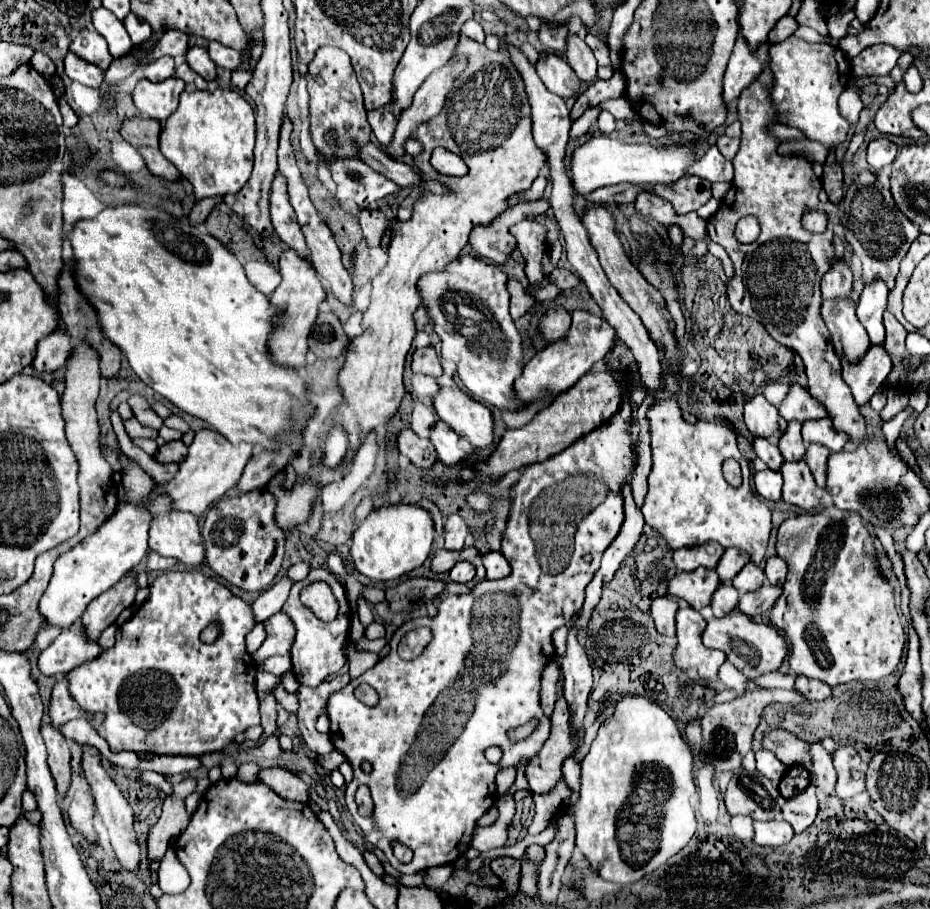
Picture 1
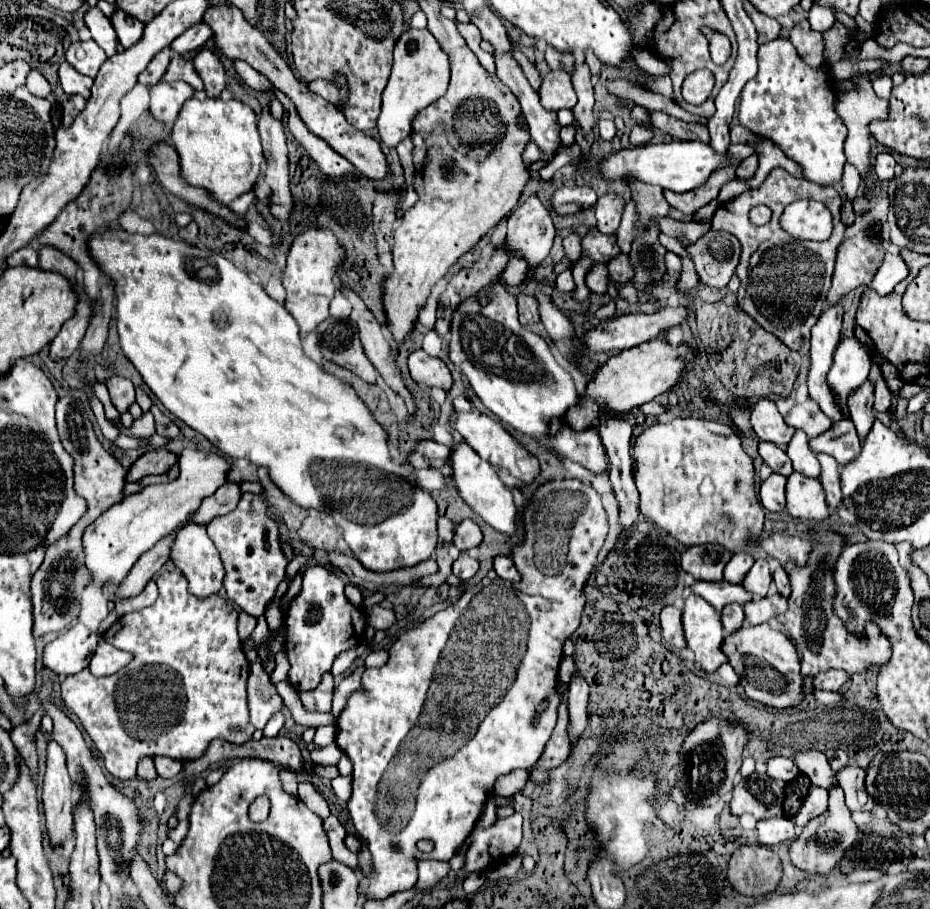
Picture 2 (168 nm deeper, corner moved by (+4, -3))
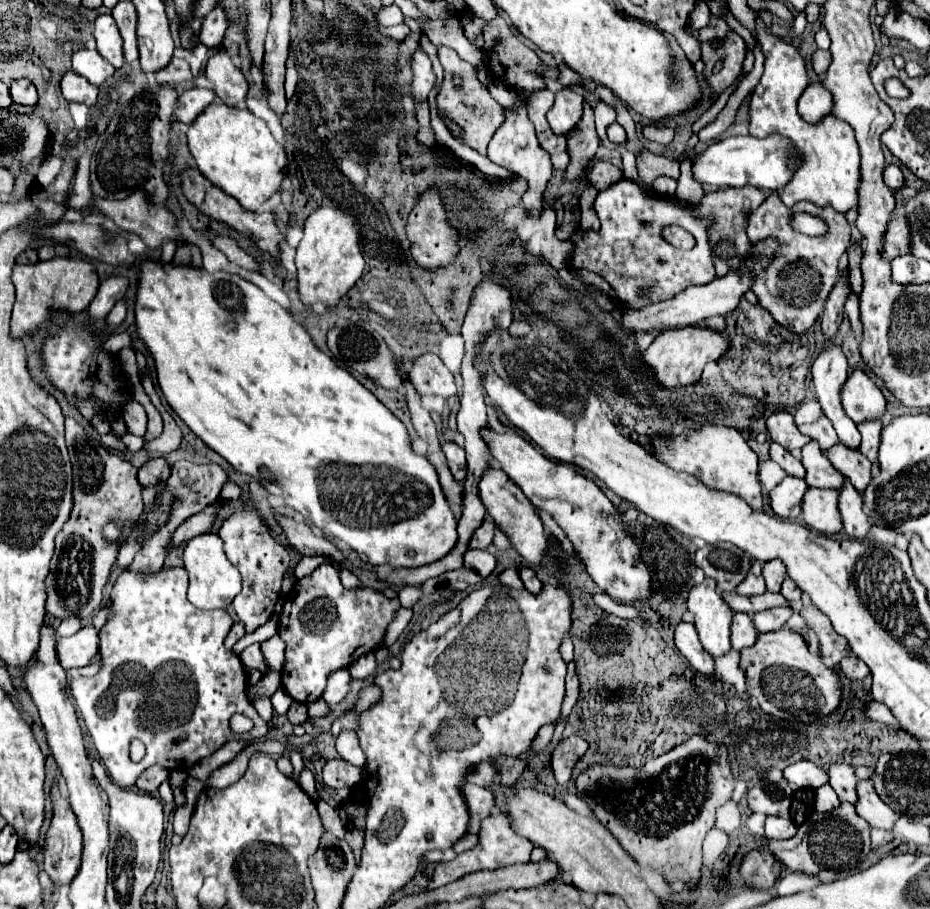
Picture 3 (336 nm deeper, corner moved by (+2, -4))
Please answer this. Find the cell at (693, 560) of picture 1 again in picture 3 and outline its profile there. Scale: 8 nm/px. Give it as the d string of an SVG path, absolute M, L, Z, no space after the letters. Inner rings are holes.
M728 542L708 544L696 550L694 564L704 570L706 578L716 580L718 592L732 592L736 584L746 576L752 556Z

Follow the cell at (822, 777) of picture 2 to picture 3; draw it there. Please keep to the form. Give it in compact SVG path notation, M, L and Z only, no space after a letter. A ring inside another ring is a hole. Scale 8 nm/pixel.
M830 764L826 768L828 774L828 784L834 788L834 792L838 794L838 798L842 802L850 802L854 804L856 800L856 776L854 776L854 768L848 764Z

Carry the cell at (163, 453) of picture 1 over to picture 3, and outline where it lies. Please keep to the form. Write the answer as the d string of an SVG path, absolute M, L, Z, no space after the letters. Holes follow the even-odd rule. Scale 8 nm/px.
M152 458L138 470L138 480L142 486L156 486L160 480L168 480L168 476L170 464L166 462L166 458Z

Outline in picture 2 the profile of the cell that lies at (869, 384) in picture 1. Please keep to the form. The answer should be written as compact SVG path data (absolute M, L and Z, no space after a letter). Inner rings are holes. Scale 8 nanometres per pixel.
M866 381L860 389L856 389L856 393L852 393L852 397L848 399L848 405L850 405L850 419L856 425L860 439L864 439L868 435L872 423L876 421L872 383Z

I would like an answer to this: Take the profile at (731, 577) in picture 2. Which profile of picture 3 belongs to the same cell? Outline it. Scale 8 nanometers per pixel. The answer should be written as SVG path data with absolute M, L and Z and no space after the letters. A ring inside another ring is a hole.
M752 560L750 564L750 570L746 574L746 578L736 586L736 592L742 594L742 596L754 596L754 594L760 594L766 590L764 586L764 580L762 580L762 574L760 574L760 564L756 560Z

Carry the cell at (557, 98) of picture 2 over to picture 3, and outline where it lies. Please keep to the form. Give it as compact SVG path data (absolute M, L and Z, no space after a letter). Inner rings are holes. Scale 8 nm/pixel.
M564 88L556 94L554 106L548 112L548 124L556 134L564 134L570 132L572 128L576 128L578 120L582 118L582 102L584 98L576 92L572 92L570 88Z

